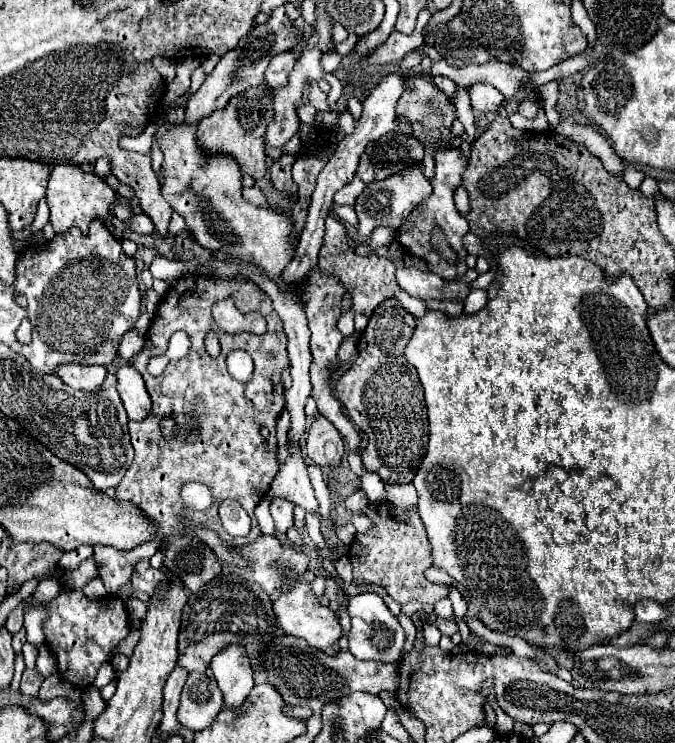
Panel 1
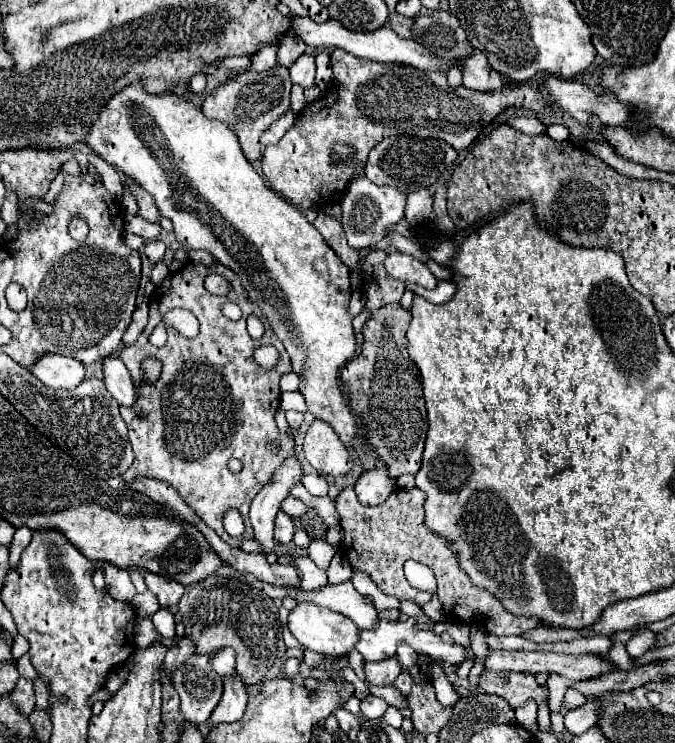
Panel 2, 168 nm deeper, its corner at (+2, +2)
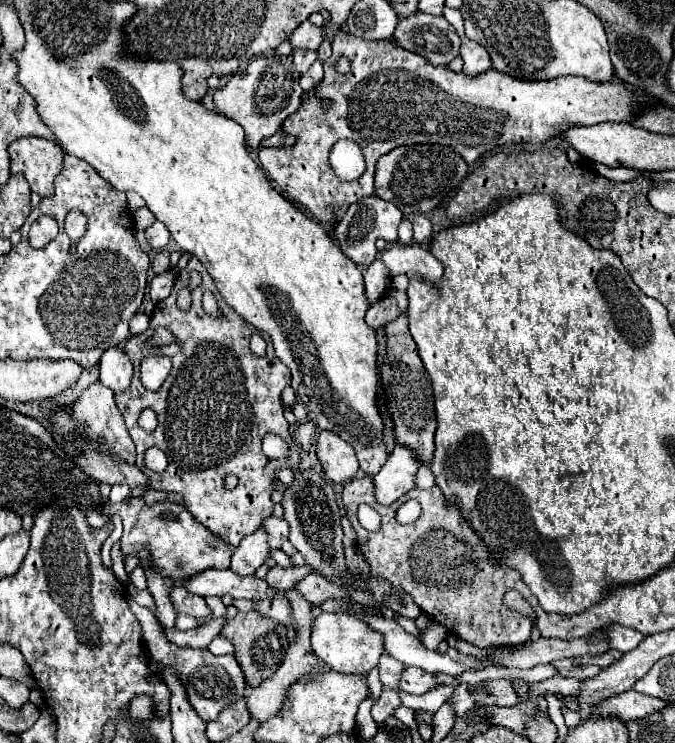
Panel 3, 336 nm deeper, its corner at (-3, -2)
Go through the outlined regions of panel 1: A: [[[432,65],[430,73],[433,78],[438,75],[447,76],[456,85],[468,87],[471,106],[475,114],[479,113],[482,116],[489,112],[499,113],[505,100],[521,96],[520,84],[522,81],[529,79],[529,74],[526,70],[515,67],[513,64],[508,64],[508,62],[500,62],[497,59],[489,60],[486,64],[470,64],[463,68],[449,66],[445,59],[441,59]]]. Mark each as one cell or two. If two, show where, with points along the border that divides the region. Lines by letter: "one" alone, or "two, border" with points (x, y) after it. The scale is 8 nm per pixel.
A: two, border (468, 87), (477, 82), (490, 83), (505, 99)

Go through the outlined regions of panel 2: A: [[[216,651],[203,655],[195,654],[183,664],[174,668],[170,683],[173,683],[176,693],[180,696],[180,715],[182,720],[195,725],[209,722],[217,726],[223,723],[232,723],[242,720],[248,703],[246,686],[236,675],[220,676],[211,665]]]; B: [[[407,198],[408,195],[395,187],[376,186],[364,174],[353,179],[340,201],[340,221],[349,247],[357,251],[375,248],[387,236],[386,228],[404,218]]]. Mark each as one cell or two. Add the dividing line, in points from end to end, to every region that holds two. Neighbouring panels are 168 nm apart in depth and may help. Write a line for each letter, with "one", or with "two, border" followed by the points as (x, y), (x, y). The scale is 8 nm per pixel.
A: two, border (224, 678), (222, 681), (221, 697), (210, 713), (208, 721)
B: one

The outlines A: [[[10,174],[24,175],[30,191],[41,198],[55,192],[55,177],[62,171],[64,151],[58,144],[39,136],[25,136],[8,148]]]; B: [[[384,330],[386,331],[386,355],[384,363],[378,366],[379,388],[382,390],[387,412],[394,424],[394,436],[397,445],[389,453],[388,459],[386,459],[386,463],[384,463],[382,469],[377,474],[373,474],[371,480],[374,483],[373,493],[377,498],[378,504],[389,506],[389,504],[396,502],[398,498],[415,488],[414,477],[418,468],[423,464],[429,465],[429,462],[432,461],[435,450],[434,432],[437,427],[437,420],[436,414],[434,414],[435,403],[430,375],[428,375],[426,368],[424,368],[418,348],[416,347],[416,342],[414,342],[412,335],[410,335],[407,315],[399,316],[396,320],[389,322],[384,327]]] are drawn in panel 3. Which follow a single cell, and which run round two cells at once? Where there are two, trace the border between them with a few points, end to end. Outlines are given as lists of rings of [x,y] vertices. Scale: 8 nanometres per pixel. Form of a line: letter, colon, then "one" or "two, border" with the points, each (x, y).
A: one
B: two, border (397, 444), (405, 445), (421, 464)

